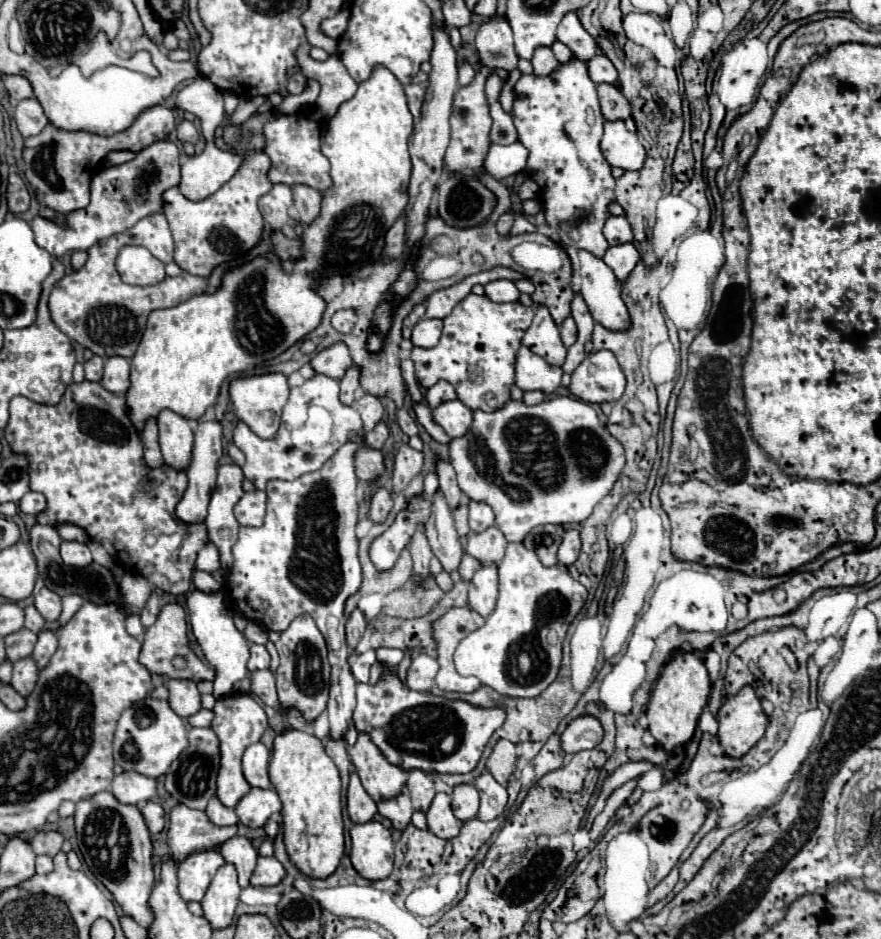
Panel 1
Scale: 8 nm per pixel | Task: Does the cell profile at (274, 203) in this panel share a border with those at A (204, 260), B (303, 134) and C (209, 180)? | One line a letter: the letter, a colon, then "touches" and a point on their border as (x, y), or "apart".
A: touches (258, 206)
B: touches (282, 183)
C: apart

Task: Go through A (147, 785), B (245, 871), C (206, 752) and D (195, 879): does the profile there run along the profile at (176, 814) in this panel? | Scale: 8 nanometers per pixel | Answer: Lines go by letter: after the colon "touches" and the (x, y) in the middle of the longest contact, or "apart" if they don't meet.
A: apart
B: touches (226, 840)
C: touches (189, 807)
D: touches (198, 851)

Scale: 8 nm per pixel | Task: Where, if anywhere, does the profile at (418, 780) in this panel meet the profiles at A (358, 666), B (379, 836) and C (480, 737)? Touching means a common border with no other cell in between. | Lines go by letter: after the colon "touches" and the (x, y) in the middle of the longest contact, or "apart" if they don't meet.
A: apart
B: apart
C: touches (420, 769)

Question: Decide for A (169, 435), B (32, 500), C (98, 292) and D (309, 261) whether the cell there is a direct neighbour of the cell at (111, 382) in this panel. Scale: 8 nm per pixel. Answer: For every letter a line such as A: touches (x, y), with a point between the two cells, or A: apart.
A: apart
B: apart
C: touches (117, 355)
D: touches (129, 377)

